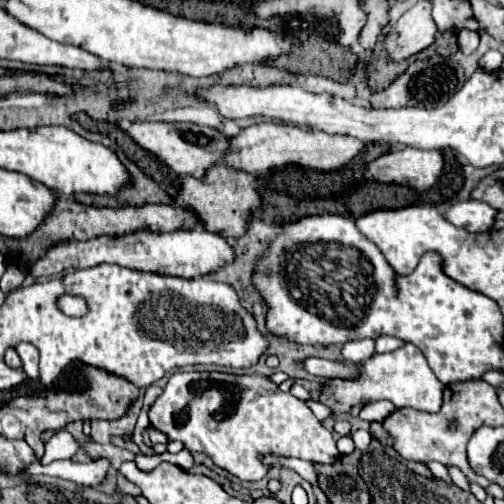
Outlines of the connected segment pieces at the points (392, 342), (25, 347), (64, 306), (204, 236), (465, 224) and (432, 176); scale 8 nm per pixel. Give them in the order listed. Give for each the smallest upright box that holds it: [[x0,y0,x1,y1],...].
[[375,336,405,354],[15,342,39,380],[59,296,87,316],[29,228,235,278],[443,200,497,232],[367,148,445,193]]

